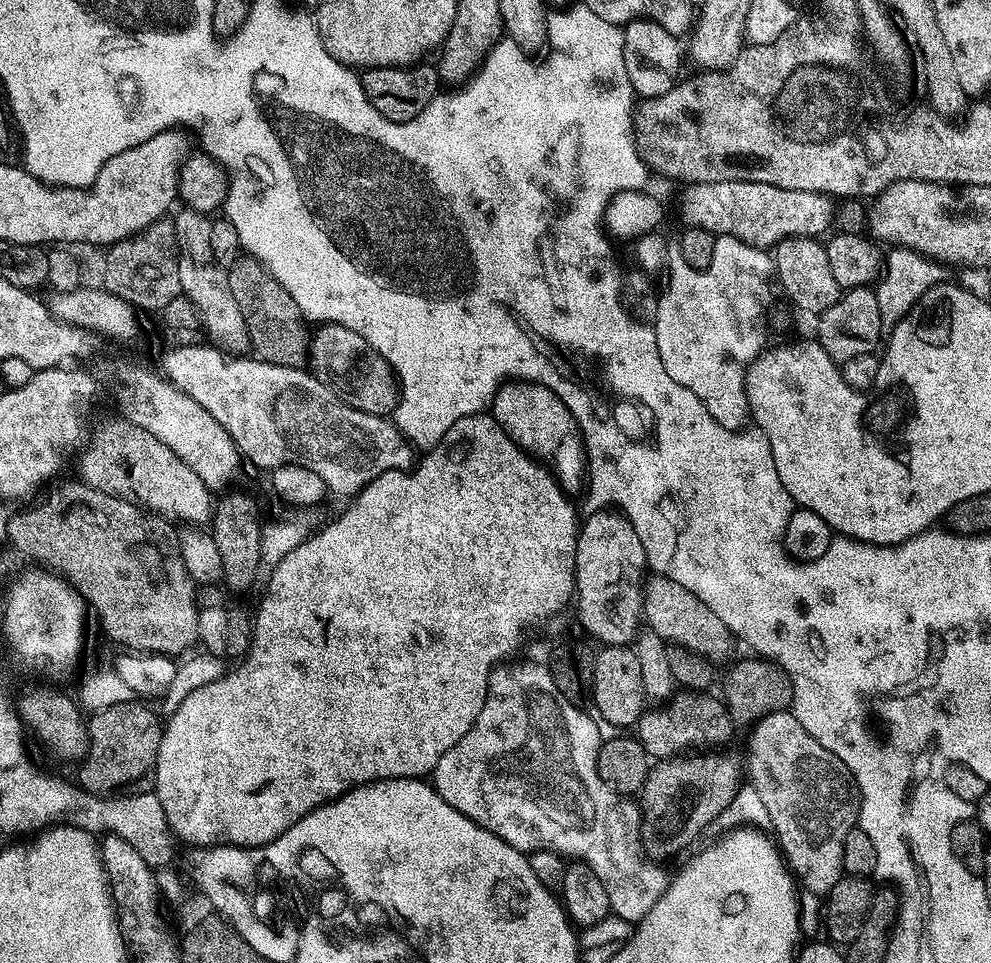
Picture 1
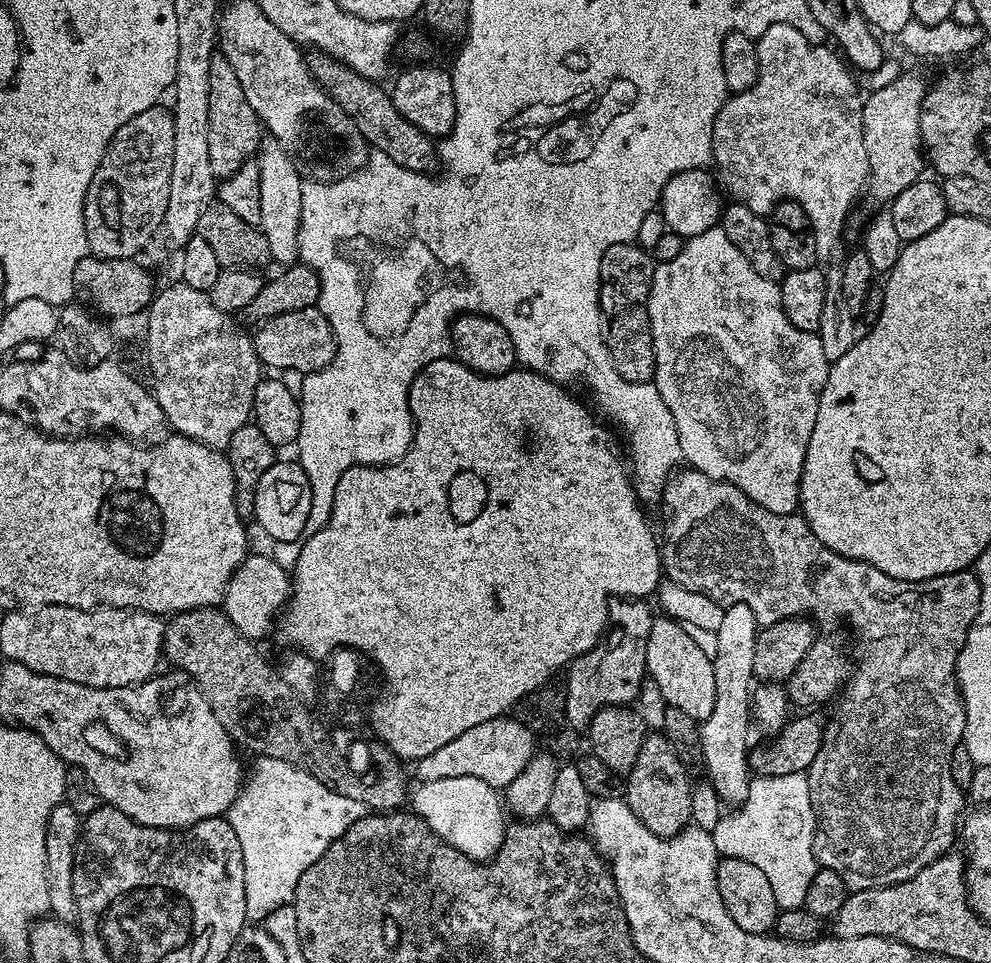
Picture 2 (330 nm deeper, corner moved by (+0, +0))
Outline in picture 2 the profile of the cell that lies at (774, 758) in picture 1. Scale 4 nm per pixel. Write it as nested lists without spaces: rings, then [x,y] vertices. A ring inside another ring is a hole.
[[[653,619],[650,638],[646,646],[646,672],[664,695],[663,703],[686,711],[697,721],[708,719],[716,705],[716,679],[713,660],[706,658],[701,647],[682,630],[679,620]]]

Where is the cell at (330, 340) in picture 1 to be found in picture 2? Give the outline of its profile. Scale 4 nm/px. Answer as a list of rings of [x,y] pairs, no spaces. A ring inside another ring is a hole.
[[[313,306],[302,310],[290,310],[286,314],[278,314],[273,320],[263,321],[260,328],[254,332],[254,347],[256,357],[265,369],[268,368],[293,368],[299,374],[320,372],[332,360],[336,359],[336,336],[332,333],[332,327],[324,317],[319,307]]]

